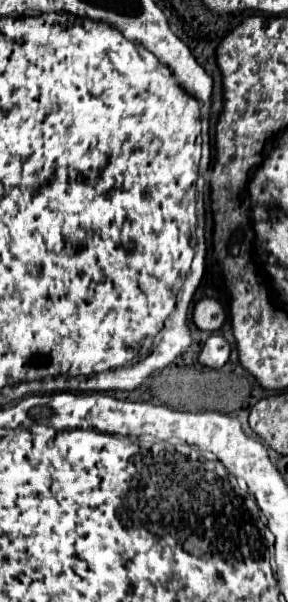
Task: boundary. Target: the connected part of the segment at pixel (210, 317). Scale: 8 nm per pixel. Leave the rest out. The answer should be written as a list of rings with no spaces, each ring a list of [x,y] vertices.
[[[203,298],[197,302],[195,310],[193,310],[193,322],[197,324],[199,330],[209,330],[215,332],[223,326],[227,318],[227,312],[223,308],[223,304],[215,298]]]

